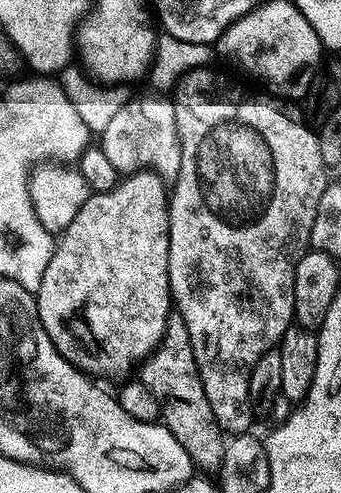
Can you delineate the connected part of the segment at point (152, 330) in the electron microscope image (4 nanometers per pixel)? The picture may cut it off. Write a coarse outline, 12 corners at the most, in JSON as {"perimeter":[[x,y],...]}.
{"perimeter":[[169,185],[92,192],[33,294],[84,374],[134,370],[173,302]]}

